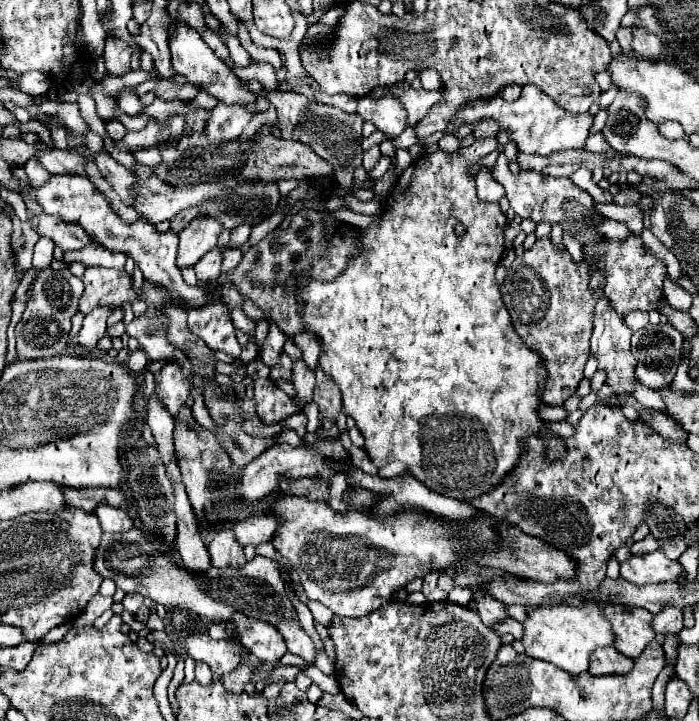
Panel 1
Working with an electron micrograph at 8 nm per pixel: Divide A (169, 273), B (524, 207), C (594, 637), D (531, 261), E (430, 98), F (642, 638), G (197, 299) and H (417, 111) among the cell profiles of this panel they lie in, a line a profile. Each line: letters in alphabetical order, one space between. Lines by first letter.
A G
B
C
D
E H
F

